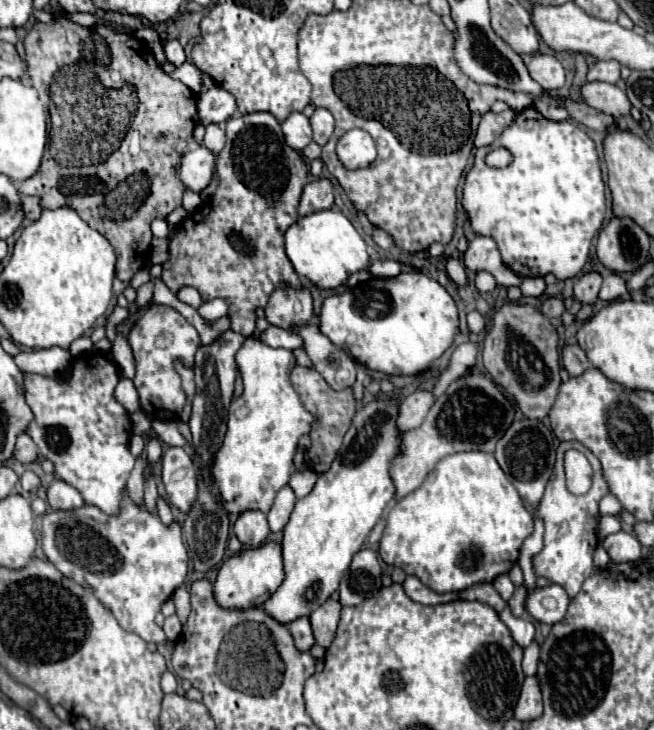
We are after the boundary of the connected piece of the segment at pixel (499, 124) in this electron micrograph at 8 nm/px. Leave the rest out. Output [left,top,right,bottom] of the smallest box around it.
[474,110,514,148]

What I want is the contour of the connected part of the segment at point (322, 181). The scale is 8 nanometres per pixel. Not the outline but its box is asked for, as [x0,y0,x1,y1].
[298,178,334,216]

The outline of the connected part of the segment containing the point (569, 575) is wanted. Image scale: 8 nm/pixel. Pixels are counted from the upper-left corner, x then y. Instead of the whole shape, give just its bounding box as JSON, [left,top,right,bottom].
[534,442,610,600]

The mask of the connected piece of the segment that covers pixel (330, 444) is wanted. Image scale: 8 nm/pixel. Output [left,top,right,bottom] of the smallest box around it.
[290,366,356,472]

